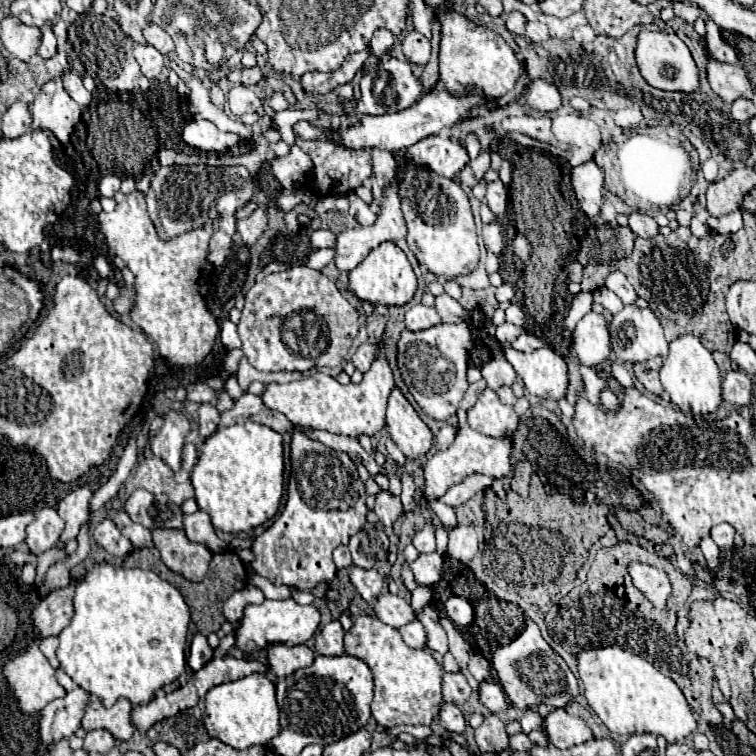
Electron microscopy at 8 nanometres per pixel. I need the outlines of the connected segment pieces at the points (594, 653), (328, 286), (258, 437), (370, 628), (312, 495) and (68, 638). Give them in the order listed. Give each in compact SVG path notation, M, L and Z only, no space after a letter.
M620 647L584 651L578 655L578 673L584 683L588 705L612 733L618 733L618 735L652 733L652 735L662 735L668 743L684 743L696 731L696 719L680 687L668 675L658 671L652 663L648 663L646 659L630 651L624 651Z
M306 265L292 267L282 273L264 277L246 293L246 305L238 323L242 351L250 365L258 371L308 371L312 367L338 367L342 365L352 339L358 333L358 311L338 291L338 287L320 271Z
M246 421L240 425L220 427L210 439L202 445L202 455L192 471L192 485L196 489L196 501L202 511L206 511L212 519L212 525L224 533L242 533L250 531L264 521L272 519L278 513L282 495L284 495L284 449L282 435L270 431L270 427L262 427L260 423Z
M356 617L350 631L344 635L346 655L362 659L374 673L372 717L382 727L396 725L430 725L438 719L442 699L442 667L432 655L422 649L410 649L394 627L388 627L378 617Z
M298 431L292 435L290 461L286 507L280 519L254 539L252 551L256 559L250 567L274 585L310 591L320 583L330 585L336 577L332 551L342 543L342 533L358 533L364 527L368 513L366 491L354 461L346 453L330 451Z
M94 563L76 587L74 611L72 623L58 635L60 645L56 649L56 657L72 681L92 697L98 697L104 707L112 707L120 697L128 699L132 705L150 703L160 687L176 681L184 671L184 647L190 623L188 605L180 591L162 581L154 571Z

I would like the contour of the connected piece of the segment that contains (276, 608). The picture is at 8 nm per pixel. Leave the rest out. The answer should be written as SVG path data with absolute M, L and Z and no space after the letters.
M266 599L260 605L246 605L244 617L234 631L236 635L234 645L242 653L256 651L256 649L268 649L270 645L276 645L276 643L282 643L288 647L302 645L314 635L314 631L318 629L318 623L320 623L320 613L314 605L298 605L294 599L286 599L286 601Z

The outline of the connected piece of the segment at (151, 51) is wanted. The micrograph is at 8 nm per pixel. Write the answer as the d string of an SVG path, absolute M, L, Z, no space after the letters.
M136 45L134 47L134 57L136 57L144 77L148 77L150 81L154 81L166 65L166 57L150 45Z

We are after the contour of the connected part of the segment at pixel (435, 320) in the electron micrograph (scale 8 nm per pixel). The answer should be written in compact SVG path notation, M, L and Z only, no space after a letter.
M414 305L412 309L406 311L404 323L406 323L406 329L410 329L410 331L422 331L422 329L438 325L440 323L440 315L436 313L434 307Z

